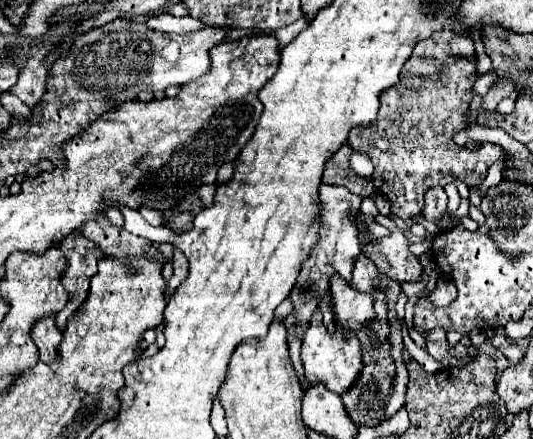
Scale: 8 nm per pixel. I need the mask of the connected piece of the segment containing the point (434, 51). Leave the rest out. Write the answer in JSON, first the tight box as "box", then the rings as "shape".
{"box":[348,30,506,218],"shape":[[[440,30],[426,38],[424,42],[416,44],[412,56],[408,58],[406,70],[400,74],[400,82],[380,94],[380,112],[378,120],[364,128],[354,128],[350,132],[348,144],[364,152],[372,164],[374,164],[374,174],[372,174],[372,184],[374,188],[386,196],[392,202],[392,214],[400,218],[412,218],[414,214],[422,212],[424,208],[424,192],[436,184],[444,186],[452,182],[454,178],[460,178],[468,186],[480,186],[488,174],[488,168],[504,160],[506,154],[500,146],[484,142],[476,150],[468,150],[466,146],[458,146],[452,138],[456,132],[464,130],[470,120],[470,102],[474,98],[472,86],[478,80],[478,70],[476,70],[476,48],[472,36],[460,36],[454,34],[452,30]]]}

